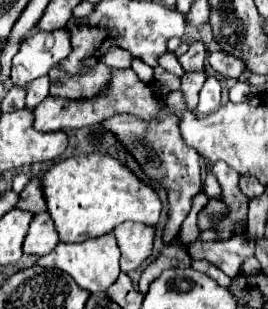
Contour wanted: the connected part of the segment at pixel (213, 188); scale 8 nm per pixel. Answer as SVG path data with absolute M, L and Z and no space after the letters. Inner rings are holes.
M207 172L204 193L206 193L209 198L221 200L221 187L216 178L211 178L211 172Z

